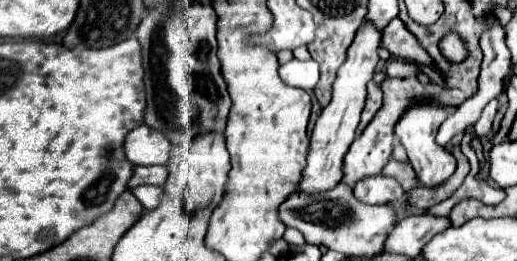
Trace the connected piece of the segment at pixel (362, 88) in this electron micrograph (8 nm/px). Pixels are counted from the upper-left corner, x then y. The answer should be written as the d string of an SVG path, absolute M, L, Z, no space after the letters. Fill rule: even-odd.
M362 24L358 30L358 36L354 38L354 44L348 50L346 62L338 68L338 76L334 82L332 100L326 108L322 108L322 114L316 120L310 144L308 144L308 156L306 156L306 168L302 172L300 180L300 192L306 192L308 196L328 192L336 188L342 180L342 168L344 168L344 156L354 140L356 126L360 122L360 112L364 108L366 100L366 84L374 76L374 68L378 64L378 44L380 44L380 32L372 24Z

